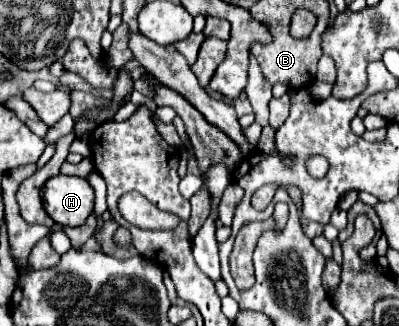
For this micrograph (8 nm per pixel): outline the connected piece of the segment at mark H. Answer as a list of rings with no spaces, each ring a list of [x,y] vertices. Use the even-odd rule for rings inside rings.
[[[54,176],[44,184],[44,208],[48,216],[64,226],[82,226],[94,210],[94,190],[86,178],[80,176]]]

